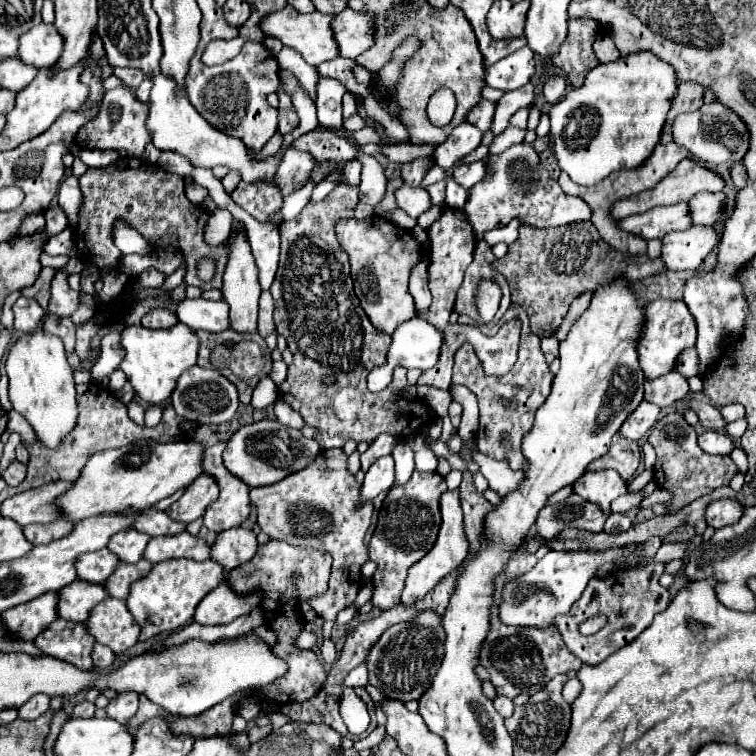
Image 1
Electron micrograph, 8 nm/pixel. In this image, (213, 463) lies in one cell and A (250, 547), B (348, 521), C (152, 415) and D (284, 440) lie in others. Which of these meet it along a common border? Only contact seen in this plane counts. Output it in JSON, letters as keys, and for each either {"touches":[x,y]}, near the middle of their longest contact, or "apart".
{"A":{"touches":[229,528]},"B":{"touches":[249,497]},"C":"apart","D":{"touches":[229,470]}}

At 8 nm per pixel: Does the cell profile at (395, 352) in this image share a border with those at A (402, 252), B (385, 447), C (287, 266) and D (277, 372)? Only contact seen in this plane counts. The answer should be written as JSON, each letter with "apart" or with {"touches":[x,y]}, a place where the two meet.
{"A":{"touches":[402,323]},"B":"apart","C":{"touches":[388,348]},"D":"apart"}

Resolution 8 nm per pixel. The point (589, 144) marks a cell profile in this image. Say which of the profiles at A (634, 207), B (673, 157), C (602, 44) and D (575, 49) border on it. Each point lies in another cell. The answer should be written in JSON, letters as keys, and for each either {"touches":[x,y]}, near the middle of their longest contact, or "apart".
{"A":"apart","B":{"touches":[610,173]},"C":{"touches":[610,61]},"D":{"touches":[584,79]}}

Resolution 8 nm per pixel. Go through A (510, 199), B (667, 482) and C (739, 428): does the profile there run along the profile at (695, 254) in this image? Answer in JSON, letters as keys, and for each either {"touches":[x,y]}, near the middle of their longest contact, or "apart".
{"A":"apart","B":"apart","C":"apart"}

